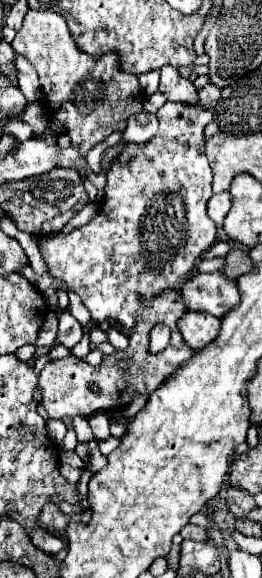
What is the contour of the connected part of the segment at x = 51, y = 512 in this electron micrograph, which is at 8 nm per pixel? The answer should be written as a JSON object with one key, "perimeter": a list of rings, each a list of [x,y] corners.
{"perimeter":[[[48,503],[44,505],[42,513],[40,513],[40,525],[46,529],[46,527],[58,527],[58,529],[66,529],[66,525],[70,521],[90,521],[90,509],[86,509],[84,513],[80,515],[62,515],[58,505],[54,503]]]}

